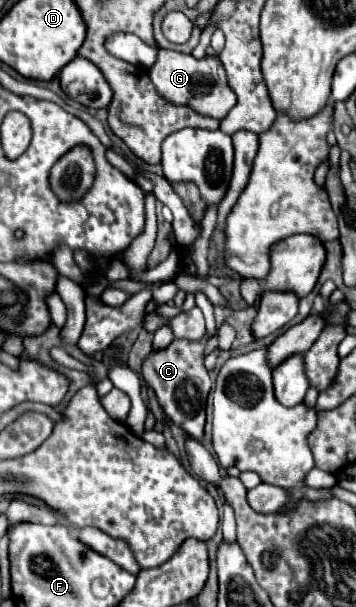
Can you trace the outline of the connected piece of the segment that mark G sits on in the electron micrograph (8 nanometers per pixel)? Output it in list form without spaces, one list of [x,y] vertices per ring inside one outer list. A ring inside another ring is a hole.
[[[160,49],[156,63],[148,69],[148,77],[152,79],[156,91],[170,103],[190,105],[198,113],[214,119],[224,119],[228,111],[236,105],[236,95],[226,83],[226,71],[218,57],[206,55],[202,59],[196,59],[194,55]],[[210,85],[212,85],[212,91],[210,91]]]

